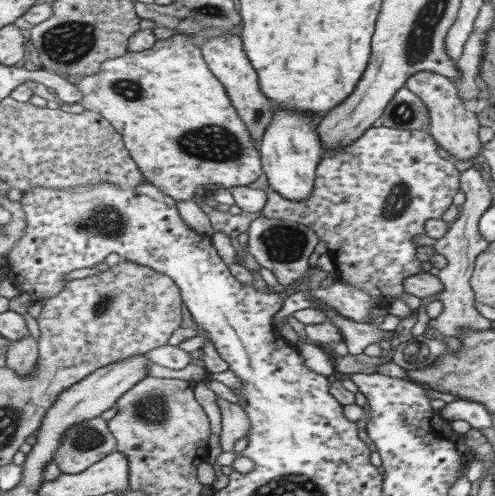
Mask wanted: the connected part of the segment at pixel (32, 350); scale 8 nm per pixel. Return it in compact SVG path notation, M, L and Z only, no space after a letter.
M32 335L10 341L5 364L20 375L30 375L38 361L38 349L38 344Z

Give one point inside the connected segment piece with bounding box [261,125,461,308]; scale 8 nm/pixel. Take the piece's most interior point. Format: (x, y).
(371, 198)

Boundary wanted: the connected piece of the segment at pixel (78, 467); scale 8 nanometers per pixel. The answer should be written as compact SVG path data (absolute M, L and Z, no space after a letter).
M94 417L72 425L64 431L60 439L60 447L54 453L54 462L62 473L76 474L84 472L88 467L100 462L116 448L116 439L107 427L107 421L101 417Z

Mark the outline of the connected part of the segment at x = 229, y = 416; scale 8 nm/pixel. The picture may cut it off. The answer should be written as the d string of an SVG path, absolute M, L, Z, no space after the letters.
M222 397L216 398L222 416L222 432L220 444L222 452L233 452L240 438L250 434L250 419L242 406L232 403Z

